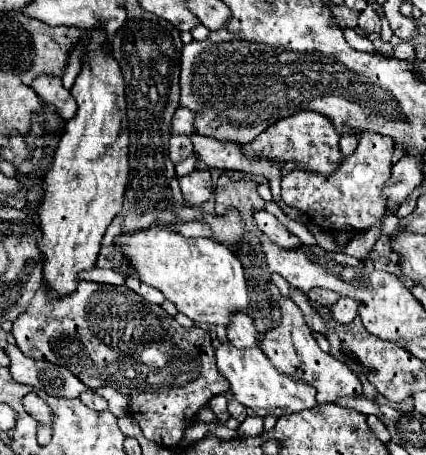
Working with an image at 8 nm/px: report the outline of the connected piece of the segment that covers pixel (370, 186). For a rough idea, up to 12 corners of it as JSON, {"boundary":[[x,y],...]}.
{"boundary":[[364,133],[334,175],[292,171],[282,201],[324,231],[366,231],[394,143]]}

